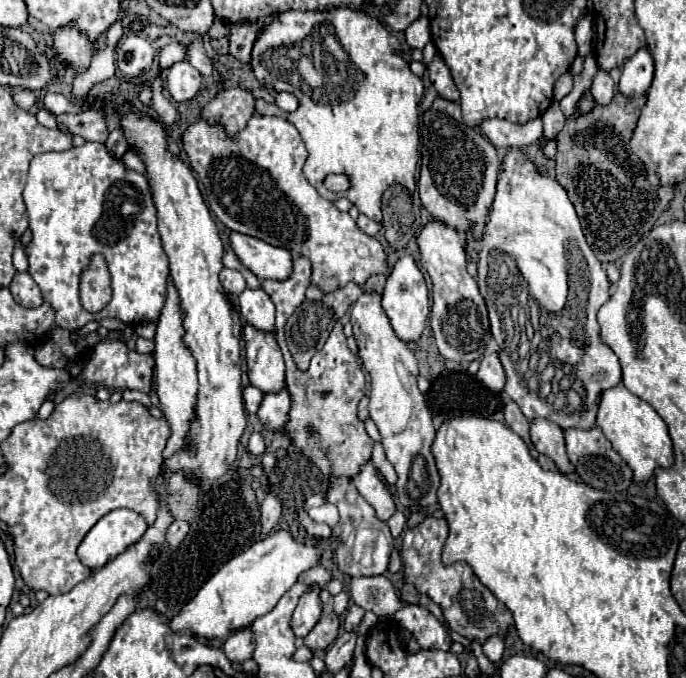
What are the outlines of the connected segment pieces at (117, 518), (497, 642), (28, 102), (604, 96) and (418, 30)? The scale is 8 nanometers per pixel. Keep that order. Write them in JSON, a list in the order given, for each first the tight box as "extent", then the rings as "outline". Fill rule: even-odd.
[{"extent":[77,508,147,570],"outline":[[[127,508],[113,510],[89,530],[77,550],[77,556],[85,566],[97,570],[121,554],[129,544],[135,544],[145,530],[147,522],[141,514]]]},{"extent":[483,636,505,662],"outline":[[[491,636],[485,640],[483,644],[483,652],[491,662],[499,662],[503,656],[503,648],[505,648],[505,640],[503,636]]]},{"extent":[13,90,35,110],"outline":[[[19,90],[19,92],[13,96],[13,100],[17,102],[19,108],[29,110],[29,108],[35,104],[35,94],[33,94],[31,90]]]},{"extent":[591,70,615,106],"outline":[[[601,70],[597,72],[593,86],[591,86],[591,94],[593,94],[595,102],[599,102],[603,106],[611,104],[611,98],[615,96],[615,84],[607,72],[601,72]]]},{"extent":[405,18,431,50],"outline":[[[417,18],[417,20],[405,30],[405,38],[407,38],[407,46],[409,46],[409,48],[419,48],[419,50],[423,50],[423,46],[431,40],[429,20],[427,20],[427,18]]]}]

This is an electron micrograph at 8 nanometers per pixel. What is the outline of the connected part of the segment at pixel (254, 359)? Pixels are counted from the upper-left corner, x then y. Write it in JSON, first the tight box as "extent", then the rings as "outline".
{"extent":[243,324,285,394],"outline":[[[247,324],[243,330],[243,338],[251,384],[263,394],[285,390],[285,364],[273,334],[263,334]]]}

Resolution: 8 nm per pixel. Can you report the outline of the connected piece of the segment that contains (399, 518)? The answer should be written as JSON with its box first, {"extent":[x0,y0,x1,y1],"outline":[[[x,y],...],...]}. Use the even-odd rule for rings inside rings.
{"extent":[387,510,407,538],"outline":[[[397,510],[397,512],[391,516],[391,520],[387,522],[389,528],[391,528],[391,534],[393,534],[395,538],[401,536],[401,532],[403,532],[403,528],[405,528],[405,522],[407,522],[407,518],[405,518],[405,514],[403,514],[401,510]]]}

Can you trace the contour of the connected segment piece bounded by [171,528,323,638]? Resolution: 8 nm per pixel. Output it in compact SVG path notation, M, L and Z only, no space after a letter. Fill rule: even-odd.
M277 530L255 542L251 548L231 558L215 576L211 576L191 602L187 602L171 620L175 632L193 632L203 638L225 638L233 630L247 628L251 622L271 612L279 598L297 582L299 574L315 568L323 556L323 548L315 542L299 542L289 530Z

